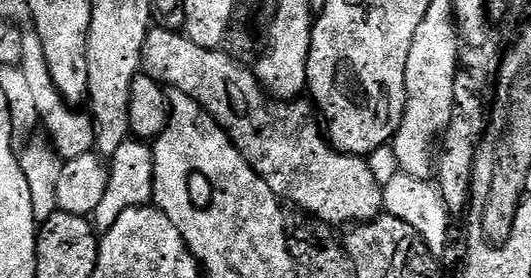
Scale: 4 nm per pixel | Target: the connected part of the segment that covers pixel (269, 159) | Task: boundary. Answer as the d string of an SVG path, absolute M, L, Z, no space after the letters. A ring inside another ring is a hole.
M154 25L144 41L141 70L148 77L152 77L152 81L162 84L163 88L188 93L188 97L192 97L192 101L201 105L214 119L217 127L229 137L230 142L244 157L244 161L248 161L250 168L264 181L264 185L268 185L268 189L272 189L272 193L277 195L279 200L287 204L290 202L294 206L291 208L313 215L321 223L329 223L334 229L368 223L383 214L383 184L380 179L378 183L365 158L345 155L330 146L320 128L320 119L313 102L306 100L305 103L305 98L302 97L289 101L270 98L261 81L254 76L253 70L245 62L237 63L232 56L225 55L224 52L225 50L213 47L201 47L184 33Z

